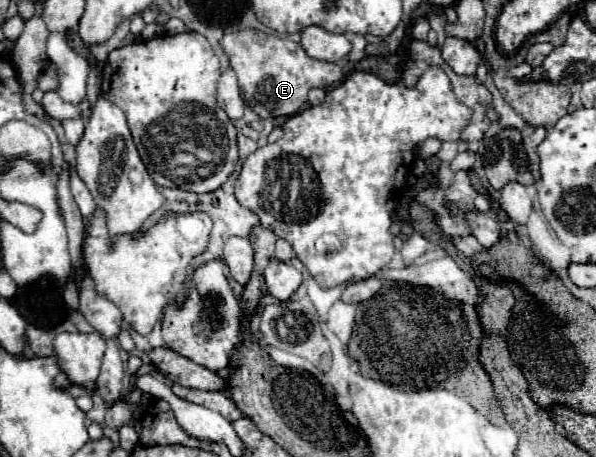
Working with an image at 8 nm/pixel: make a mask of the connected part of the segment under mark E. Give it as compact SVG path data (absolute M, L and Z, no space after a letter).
M252 28L224 34L220 46L230 58L230 68L236 72L246 106L250 106L260 118L294 116L308 102L308 92L312 88L328 88L340 84L344 78L340 64L314 60L298 42Z

